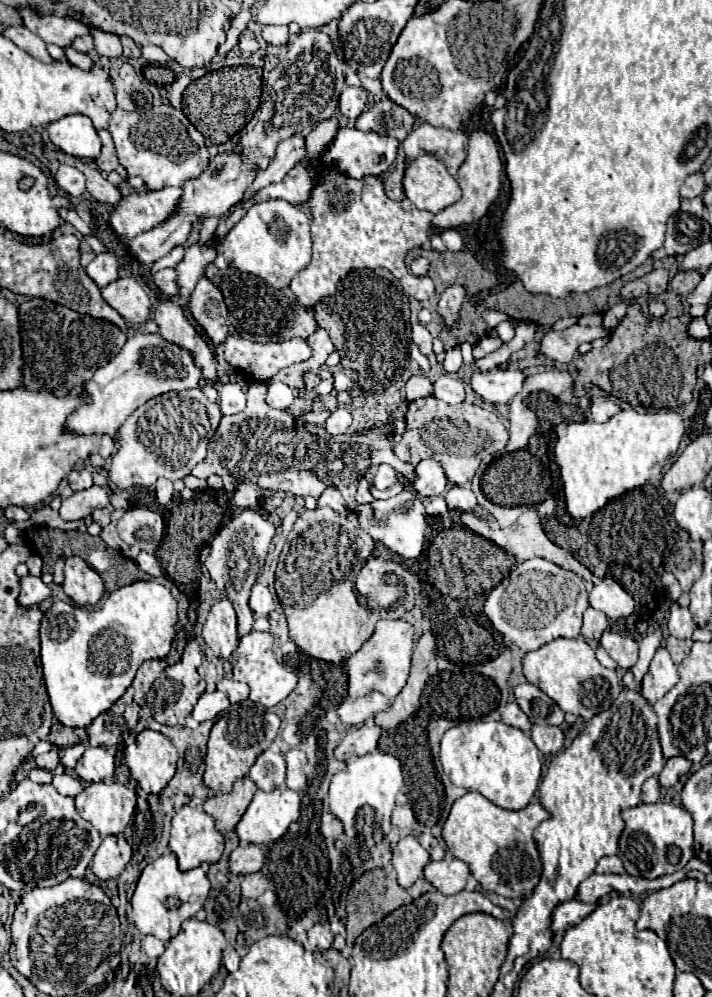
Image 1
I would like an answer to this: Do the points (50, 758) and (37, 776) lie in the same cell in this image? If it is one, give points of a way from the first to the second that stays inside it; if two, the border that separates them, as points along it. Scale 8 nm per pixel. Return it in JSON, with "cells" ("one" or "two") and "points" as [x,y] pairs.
{"cells":"two","points":[[37,768],[47,769],[47,771],[55,772]]}

